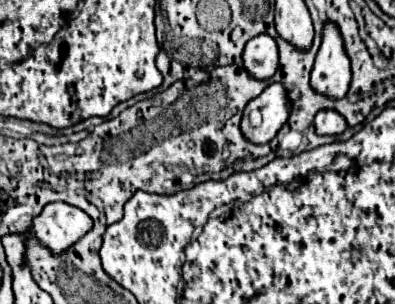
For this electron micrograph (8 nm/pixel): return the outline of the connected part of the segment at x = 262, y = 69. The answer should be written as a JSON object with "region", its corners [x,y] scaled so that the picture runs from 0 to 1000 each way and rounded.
{"region":[[[678,115],[638,122],[618,155],[613,207],[618,207],[623,240],[638,260],[653,260],[653,266],[684,260],[704,227],[699,135],[689,135],[689,122]]]}

